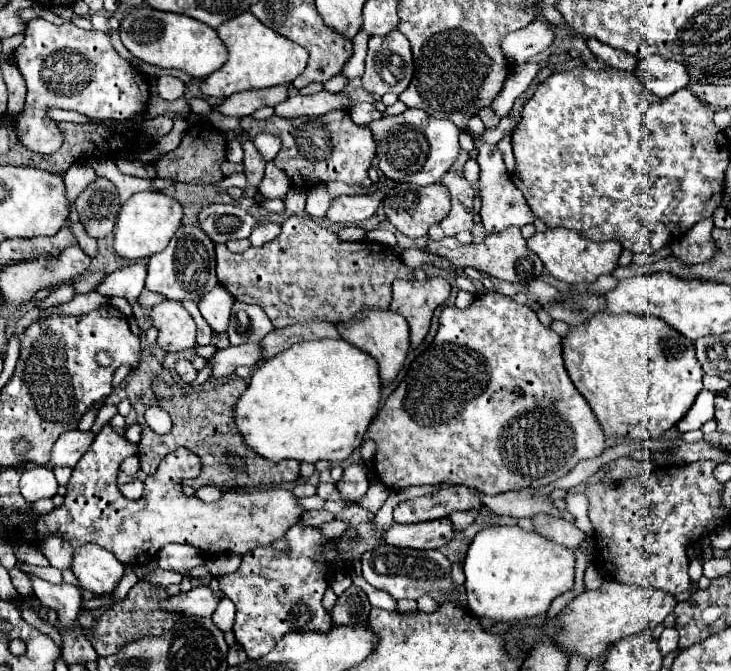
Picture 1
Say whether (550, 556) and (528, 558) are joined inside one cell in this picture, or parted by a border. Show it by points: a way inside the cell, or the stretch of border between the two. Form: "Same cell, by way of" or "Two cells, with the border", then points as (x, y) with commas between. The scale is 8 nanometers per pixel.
Same cell, by way of (539, 557)

